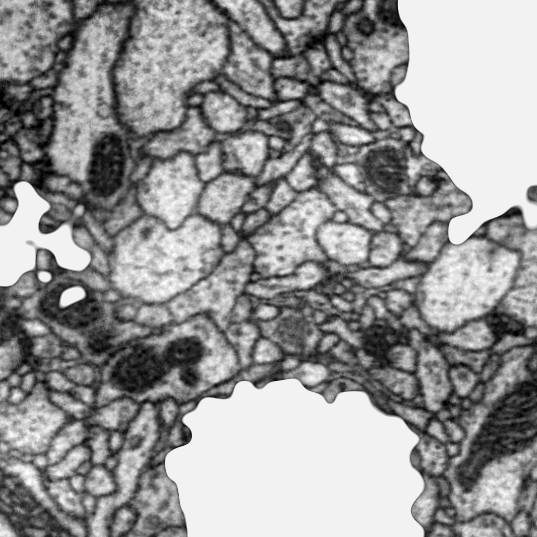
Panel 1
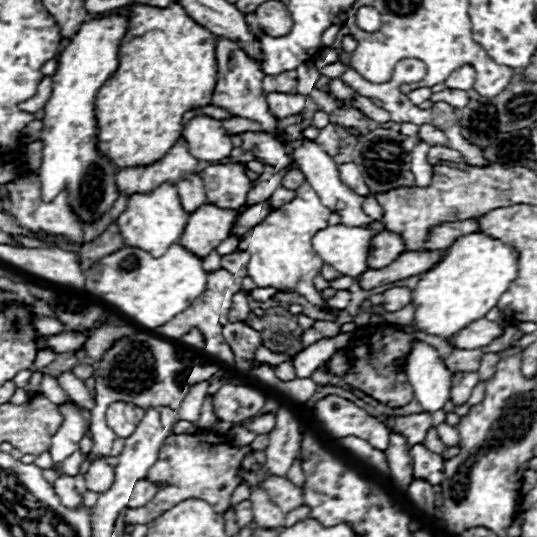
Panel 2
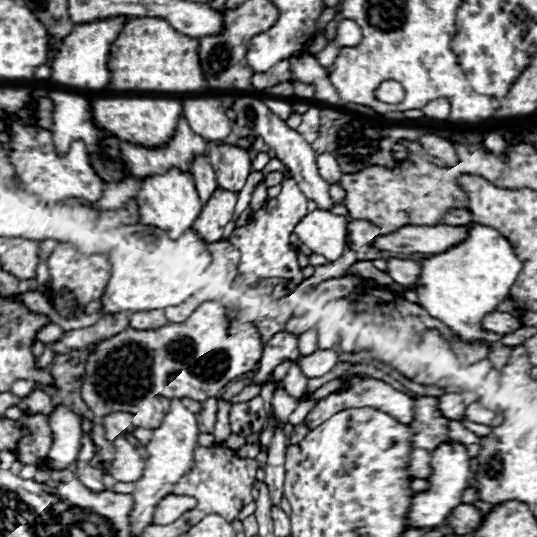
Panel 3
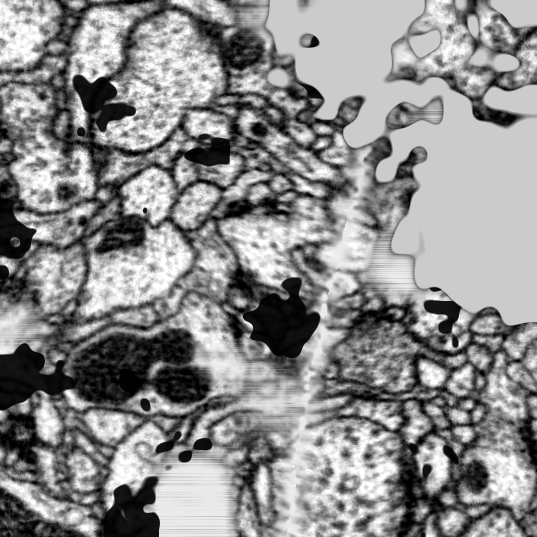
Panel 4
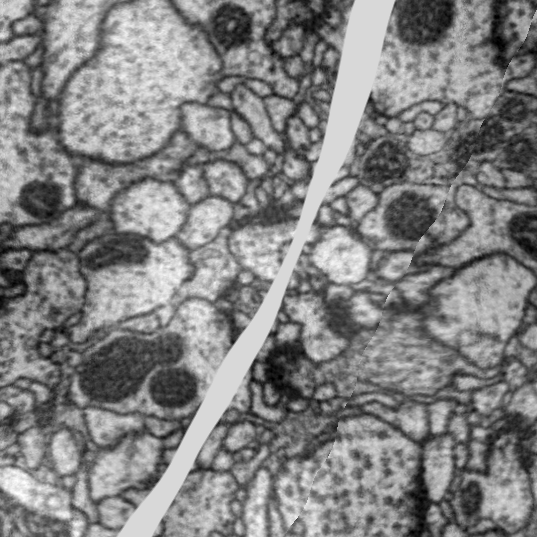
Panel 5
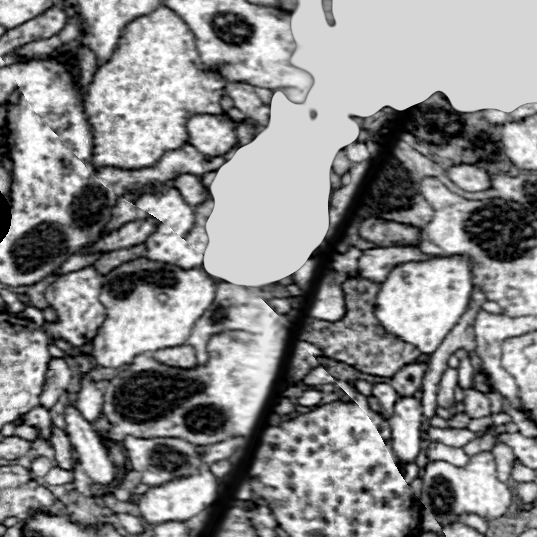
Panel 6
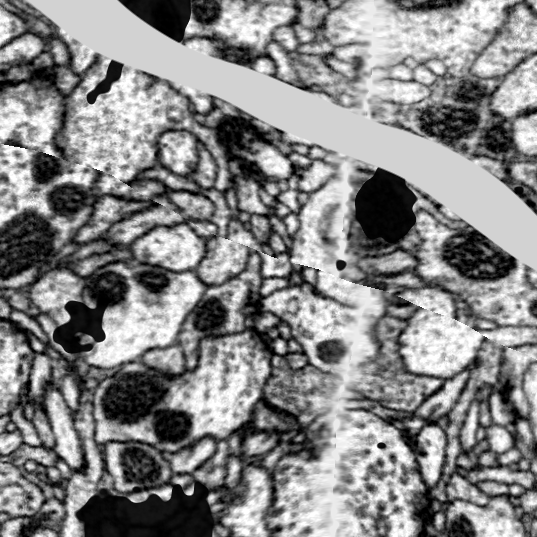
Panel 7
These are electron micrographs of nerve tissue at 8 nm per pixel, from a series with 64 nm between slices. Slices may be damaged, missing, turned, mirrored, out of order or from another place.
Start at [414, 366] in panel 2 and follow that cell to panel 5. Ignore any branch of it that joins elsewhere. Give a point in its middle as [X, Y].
[466, 383]

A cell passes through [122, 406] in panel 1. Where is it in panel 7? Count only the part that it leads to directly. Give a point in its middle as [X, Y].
[130, 467]

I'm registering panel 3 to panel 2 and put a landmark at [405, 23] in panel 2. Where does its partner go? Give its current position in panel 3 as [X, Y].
[386, 40]

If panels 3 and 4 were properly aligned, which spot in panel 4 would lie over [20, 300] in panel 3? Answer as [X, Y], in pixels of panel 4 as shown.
[2, 299]

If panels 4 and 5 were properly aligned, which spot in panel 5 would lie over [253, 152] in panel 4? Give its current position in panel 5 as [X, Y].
[258, 153]

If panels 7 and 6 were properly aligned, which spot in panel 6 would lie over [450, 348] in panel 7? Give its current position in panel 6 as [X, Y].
[425, 319]

